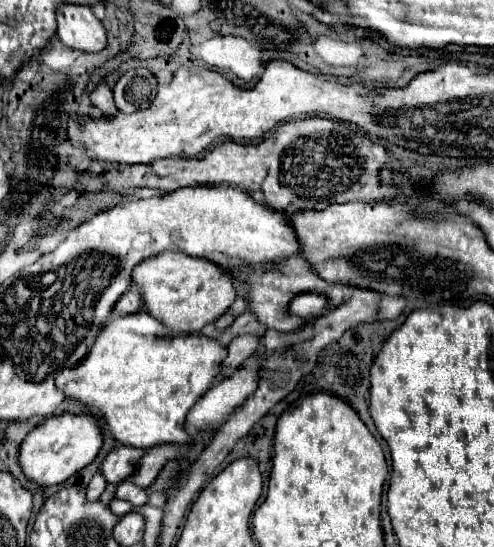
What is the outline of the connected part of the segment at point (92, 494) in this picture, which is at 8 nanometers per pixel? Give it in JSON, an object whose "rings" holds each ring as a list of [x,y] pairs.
{"rings":[[[97,472],[97,474],[93,476],[93,480],[89,482],[89,486],[87,486],[87,500],[99,500],[99,496],[101,496],[103,490],[105,490],[105,486],[107,486],[107,482],[105,482],[103,476]]]}

